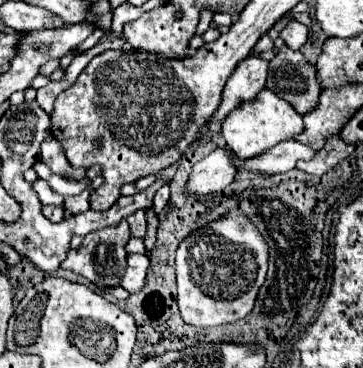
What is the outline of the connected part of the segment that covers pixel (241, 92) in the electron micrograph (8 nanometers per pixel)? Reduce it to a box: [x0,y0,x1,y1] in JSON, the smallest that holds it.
[208,54,270,132]

